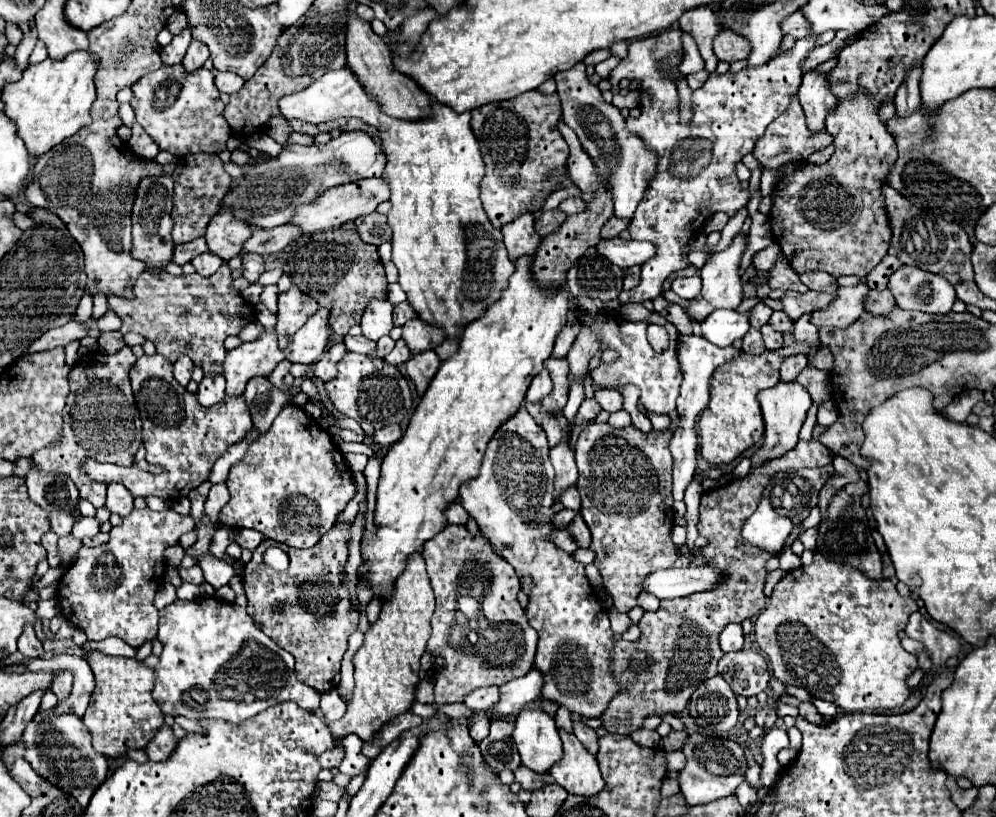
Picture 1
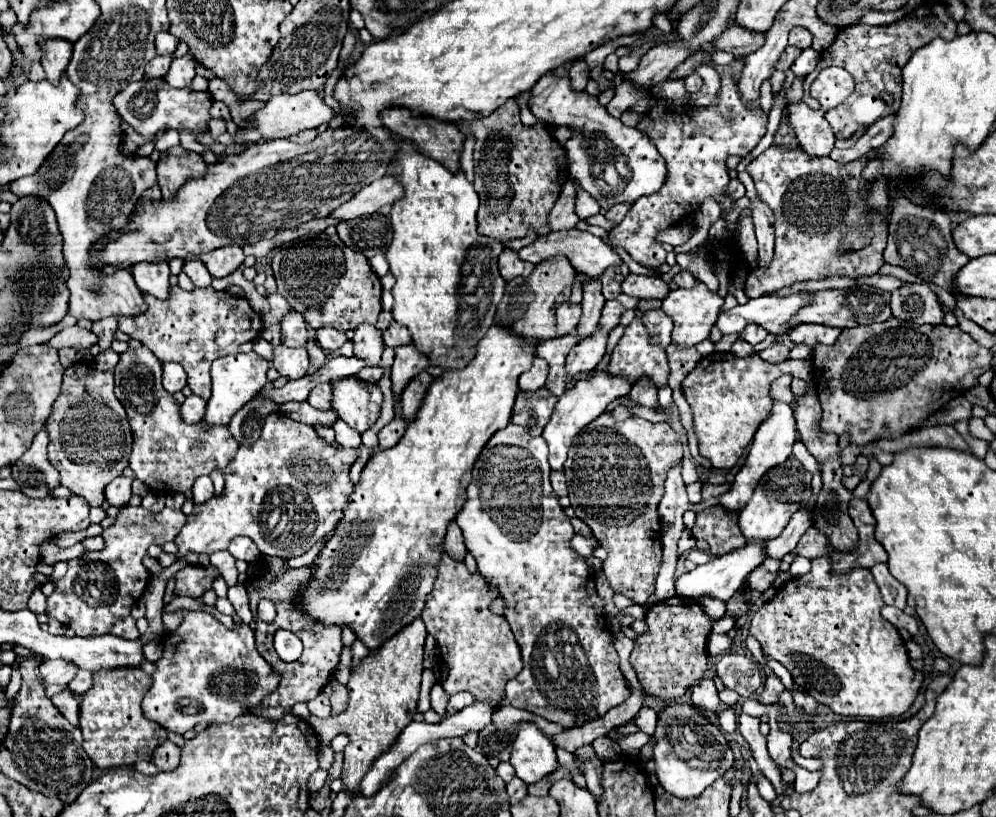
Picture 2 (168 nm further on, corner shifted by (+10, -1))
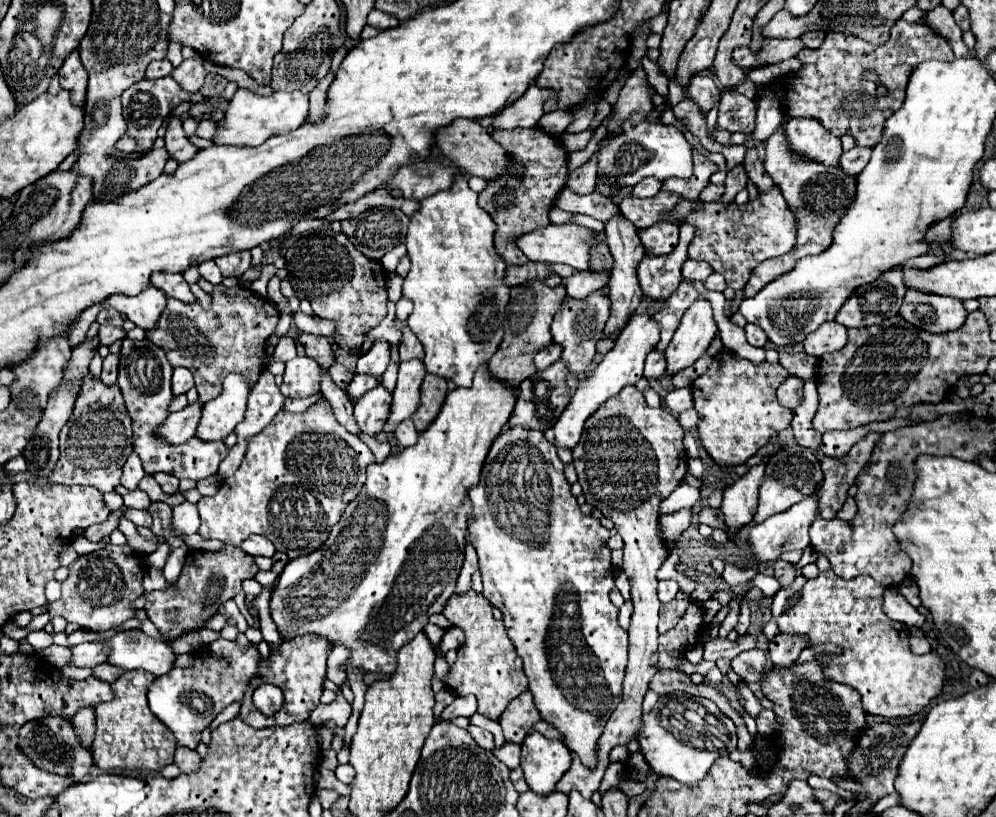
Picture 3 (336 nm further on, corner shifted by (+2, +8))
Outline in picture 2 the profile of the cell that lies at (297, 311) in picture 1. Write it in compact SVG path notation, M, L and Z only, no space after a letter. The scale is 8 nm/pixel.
M292 309L282 319L282 343L288 347L304 347L306 341L308 341L308 329L304 317Z

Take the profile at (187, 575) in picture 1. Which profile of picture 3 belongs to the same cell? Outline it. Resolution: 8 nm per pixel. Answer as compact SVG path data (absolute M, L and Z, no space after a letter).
M224 546L222 552L192 550L188 552L186 564L178 578L178 584L176 584L178 592L154 590L148 593L148 602L144 606L148 612L148 620L152 620L154 626L168 640L174 640L184 632L198 630L206 618L218 612L220 604L240 594L242 580L254 578L256 572L258 572L258 566L254 564L252 556L244 554L244 550L240 550L238 546Z

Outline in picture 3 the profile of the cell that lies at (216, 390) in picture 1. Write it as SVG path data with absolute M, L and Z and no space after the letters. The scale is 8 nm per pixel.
M196 400L186 408L172 412L166 418L166 422L160 426L160 436L168 438L168 442L186 442L196 432L196 426L202 416L202 408L204 408L202 402Z

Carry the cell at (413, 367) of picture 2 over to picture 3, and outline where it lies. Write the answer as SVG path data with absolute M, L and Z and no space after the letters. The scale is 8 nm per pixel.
M412 358L412 360L400 362L398 384L392 394L392 414L388 418L388 424L384 426L384 430L390 436L392 446L396 446L392 430L396 428L398 422L410 418L416 412L416 406L420 404L420 384L422 384L424 376L426 376L426 368L424 368L422 360Z

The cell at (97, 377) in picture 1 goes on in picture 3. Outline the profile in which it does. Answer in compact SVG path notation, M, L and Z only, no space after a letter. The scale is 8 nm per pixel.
M90 372L82 378L74 412L60 432L60 460L50 474L56 484L84 484L100 492L114 492L120 484L122 466L132 454L132 418L126 410L120 386L106 386Z

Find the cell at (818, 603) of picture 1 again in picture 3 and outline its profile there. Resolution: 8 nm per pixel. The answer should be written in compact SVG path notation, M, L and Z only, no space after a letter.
M826 570L804 584L800 598L776 622L782 634L808 638L808 646L838 644L842 654L816 654L824 678L858 690L862 708L868 714L904 718L922 712L942 692L944 662L938 654L916 656L910 650L908 626L890 620L882 610L884 590L872 576L862 574L844 580L832 570Z

